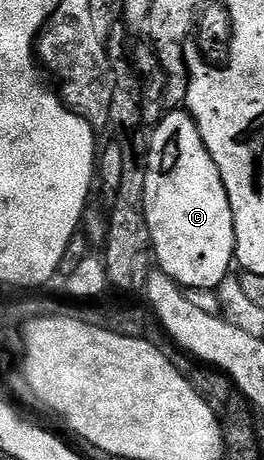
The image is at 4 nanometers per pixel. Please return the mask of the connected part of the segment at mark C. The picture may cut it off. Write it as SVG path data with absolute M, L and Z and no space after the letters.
M185 109L164 113L153 140L148 140L145 165L145 216L155 263L178 287L213 293L231 273L237 253L231 201L192 115Z

